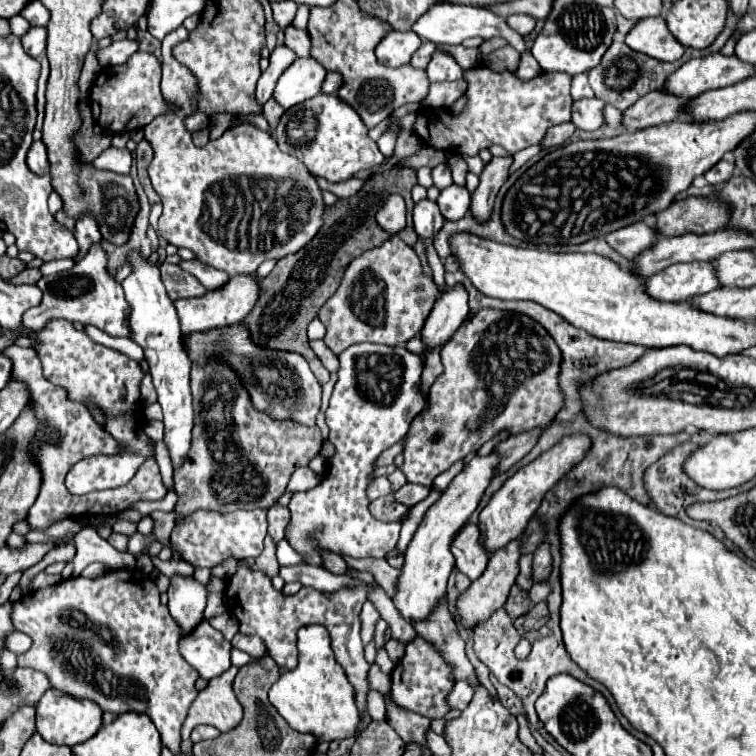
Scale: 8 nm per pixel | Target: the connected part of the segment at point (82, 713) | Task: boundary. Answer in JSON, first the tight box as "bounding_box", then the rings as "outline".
{"bounding_box":[36,688,102,746],"outline":[[[50,688],[36,704],[36,732],[50,744],[74,746],[92,738],[102,726],[102,708],[88,698],[74,698],[72,694],[62,694]]]}

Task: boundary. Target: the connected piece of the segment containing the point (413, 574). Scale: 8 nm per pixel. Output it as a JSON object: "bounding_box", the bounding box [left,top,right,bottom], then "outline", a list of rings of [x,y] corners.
{"bounding_box":[394,454,498,624],"outline":[[[496,454],[488,456],[474,456],[472,462],[452,480],[450,488],[440,496],[430,510],[426,510],[412,542],[406,548],[404,554],[404,566],[400,568],[400,576],[396,582],[396,594],[394,594],[394,606],[402,614],[402,618],[410,624],[422,622],[430,618],[430,614],[436,610],[438,602],[446,598],[446,586],[448,576],[454,568],[454,556],[450,552],[450,544],[454,540],[454,534],[468,522],[470,514],[476,510],[486,486],[490,484],[494,476],[494,466],[498,464]]]}

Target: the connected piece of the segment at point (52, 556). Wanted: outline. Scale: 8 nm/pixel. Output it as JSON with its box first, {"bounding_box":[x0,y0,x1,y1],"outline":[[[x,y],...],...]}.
{"bounding_box":[19,543,76,595],"outline":[[[72,543],[55,547],[50,550],[38,564],[30,567],[23,573],[22,578],[19,582],[19,587],[21,589],[22,595],[30,592],[29,585],[36,574],[43,571],[50,564],[56,562],[70,562],[74,558],[75,553],[76,548]]]}

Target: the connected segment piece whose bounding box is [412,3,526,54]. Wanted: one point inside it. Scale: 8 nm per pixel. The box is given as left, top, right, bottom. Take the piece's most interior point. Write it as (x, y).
(444, 23)

